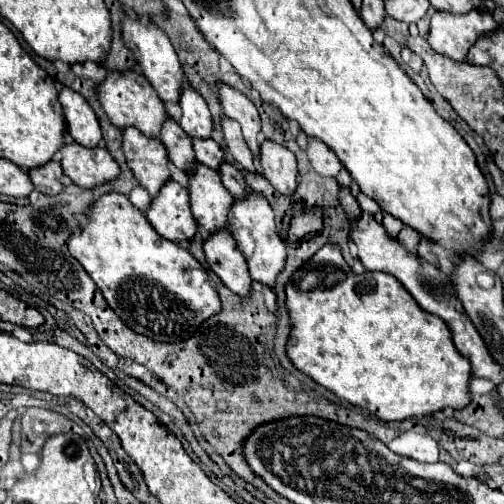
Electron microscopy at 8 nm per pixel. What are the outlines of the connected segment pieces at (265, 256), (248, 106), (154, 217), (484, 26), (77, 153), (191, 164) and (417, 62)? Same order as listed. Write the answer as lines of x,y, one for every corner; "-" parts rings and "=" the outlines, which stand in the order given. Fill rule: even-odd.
252,191
246,199
236,199
236,205
232,207
228,221
230,221
228,229
230,229
232,237
236,239
238,249
242,251
242,255
248,261
252,279
264,287
274,289
276,277
286,265
286,247
284,247
284,241
276,233
274,213
272,213
272,207
268,205
268,201
262,195
=
218,83
220,89
220,103
222,103
222,113
226,117
236,119
242,125
244,139
252,151
254,157
260,153
260,143
258,143
258,133
260,133
260,115
254,107
254,103
242,95
238,89
=
168,181
146,211
152,227
174,243
192,241
196,235
196,219
192,217
188,189
176,181
=
472,9
468,13
456,15
446,11
436,11
430,23
428,43
430,47
450,57
452,61
464,61
468,49
486,33
494,33
498,23
488,11
=
70,143
62,147
62,169
78,187
92,189
120,175
120,167
108,149
80,147
=
168,119
164,123
162,133
160,133
160,141
166,145
166,151
168,151
170,161
178,169
182,169
184,173
192,175
194,173
194,167
196,167
192,139
178,127
178,123
174,119
=
404,47
402,49
402,59
404,59
404,63
410,67
410,69
414,69
416,73
420,73
422,71
422,59
414,53
414,51
408,51
408,47

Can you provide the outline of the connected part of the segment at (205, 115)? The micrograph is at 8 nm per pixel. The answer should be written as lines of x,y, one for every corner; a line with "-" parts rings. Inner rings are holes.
184,89
180,97
180,107
182,107
182,119
180,127
196,139
210,139
212,137
212,115
208,111
206,101
202,95
194,89

